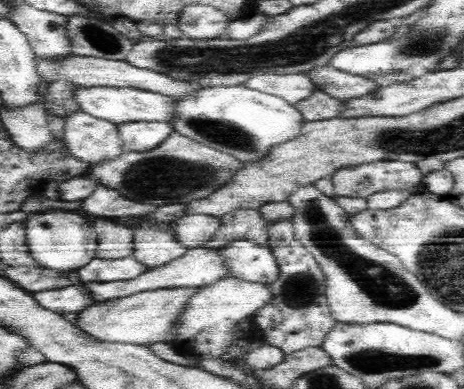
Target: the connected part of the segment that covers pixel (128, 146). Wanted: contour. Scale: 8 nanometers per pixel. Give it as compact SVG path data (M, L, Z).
M133 123L118 127L125 151L134 154L147 154L151 150L159 149L165 140L173 134L171 125L159 123Z

